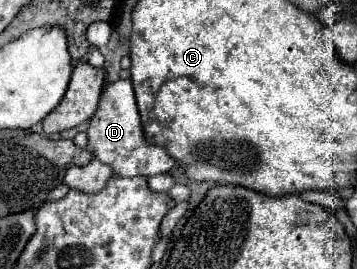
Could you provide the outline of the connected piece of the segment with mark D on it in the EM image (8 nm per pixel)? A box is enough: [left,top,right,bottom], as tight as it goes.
[87,80,175,178]

